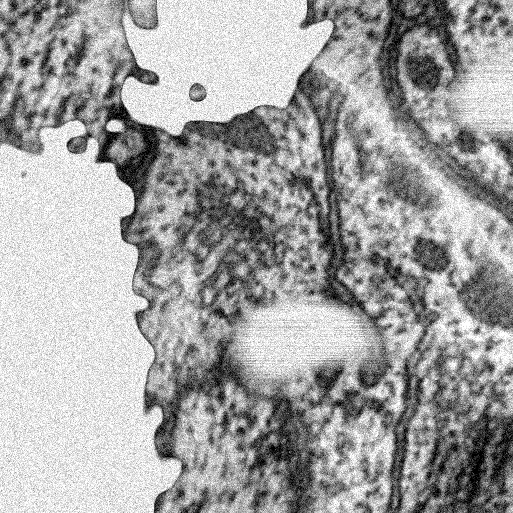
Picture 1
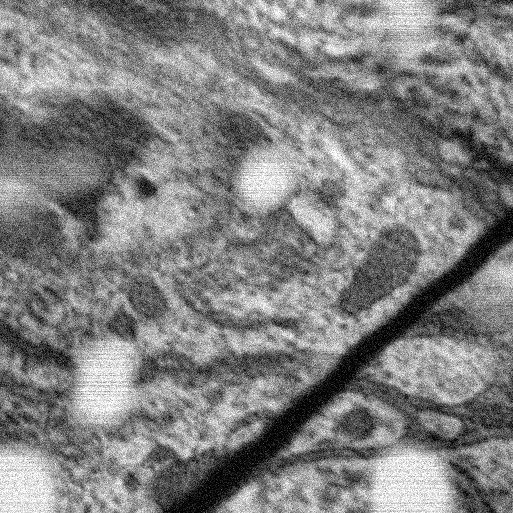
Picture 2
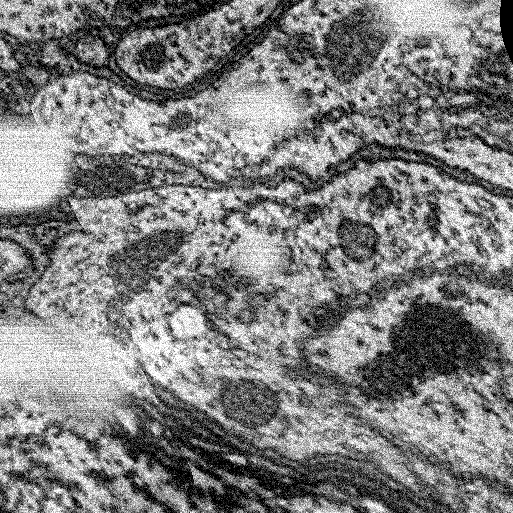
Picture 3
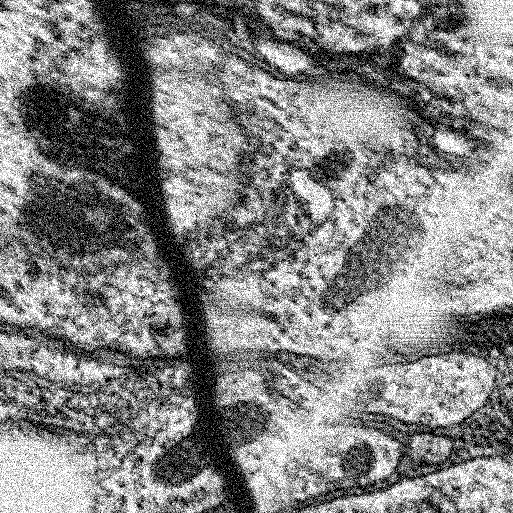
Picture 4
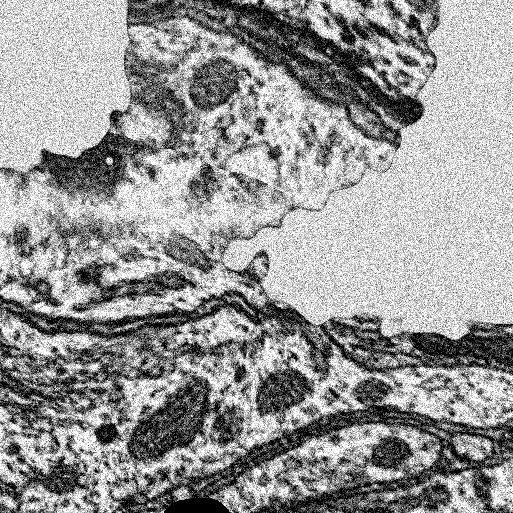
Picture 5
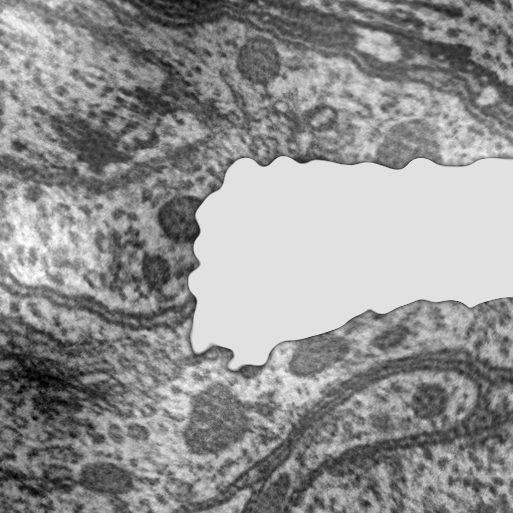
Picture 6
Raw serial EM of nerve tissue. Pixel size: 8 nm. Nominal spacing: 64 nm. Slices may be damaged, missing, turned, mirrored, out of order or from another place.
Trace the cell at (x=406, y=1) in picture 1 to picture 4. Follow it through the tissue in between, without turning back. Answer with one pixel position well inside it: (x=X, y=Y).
(x=433, y=450)

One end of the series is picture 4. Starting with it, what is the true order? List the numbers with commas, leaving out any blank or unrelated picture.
4, 2, 5, 3, 6, 1

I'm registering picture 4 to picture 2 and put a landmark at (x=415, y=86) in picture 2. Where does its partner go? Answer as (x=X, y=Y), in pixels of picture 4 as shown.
(x=415, y=89)

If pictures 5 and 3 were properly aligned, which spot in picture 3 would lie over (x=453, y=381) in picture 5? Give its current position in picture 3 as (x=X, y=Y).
(x=102, y=132)

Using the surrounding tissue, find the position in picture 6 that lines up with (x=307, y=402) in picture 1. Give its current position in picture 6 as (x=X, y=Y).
(x=135, y=183)

